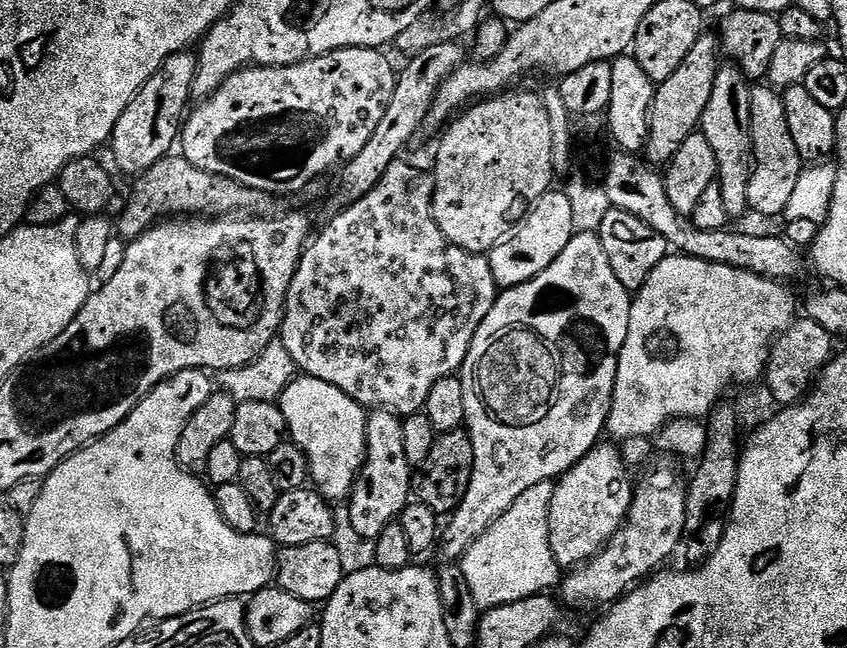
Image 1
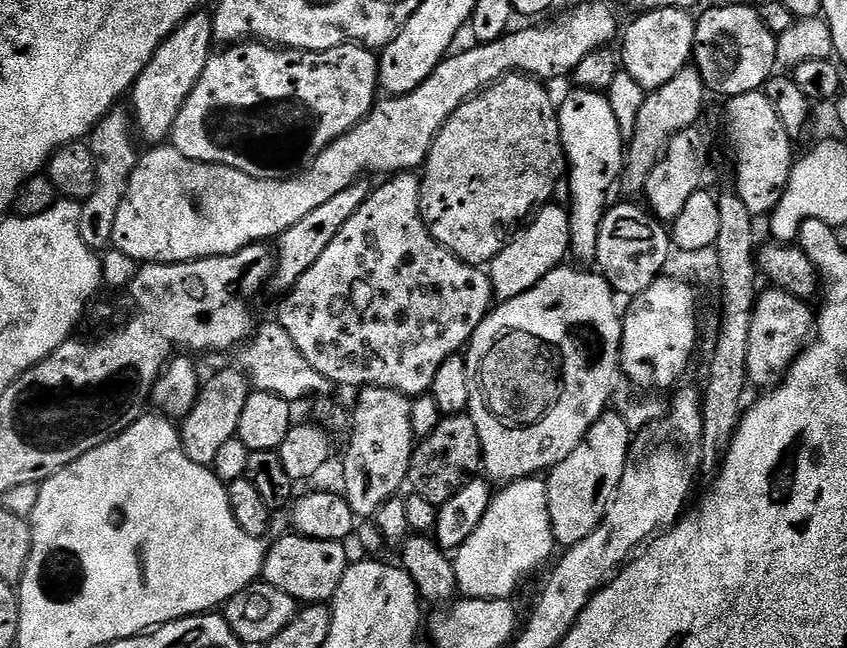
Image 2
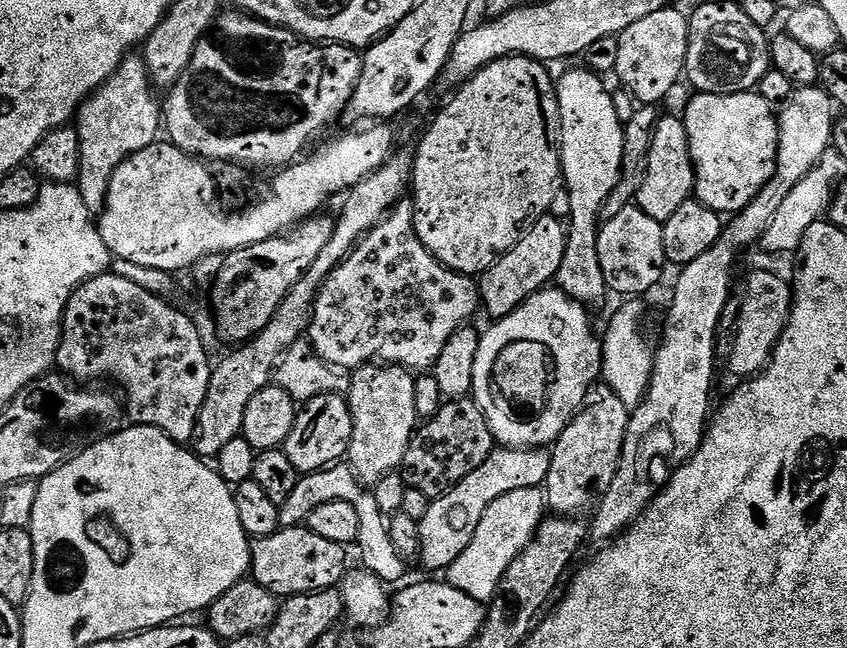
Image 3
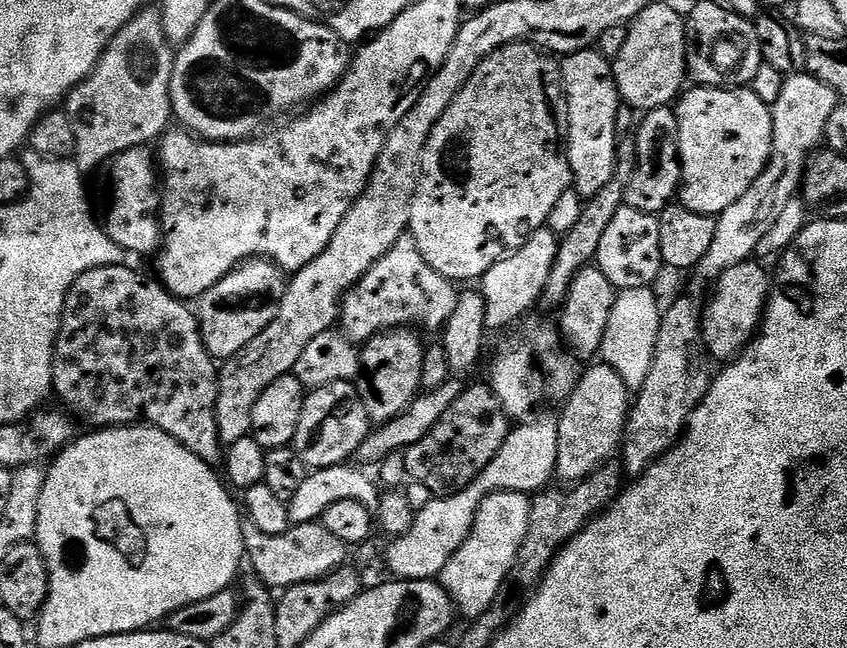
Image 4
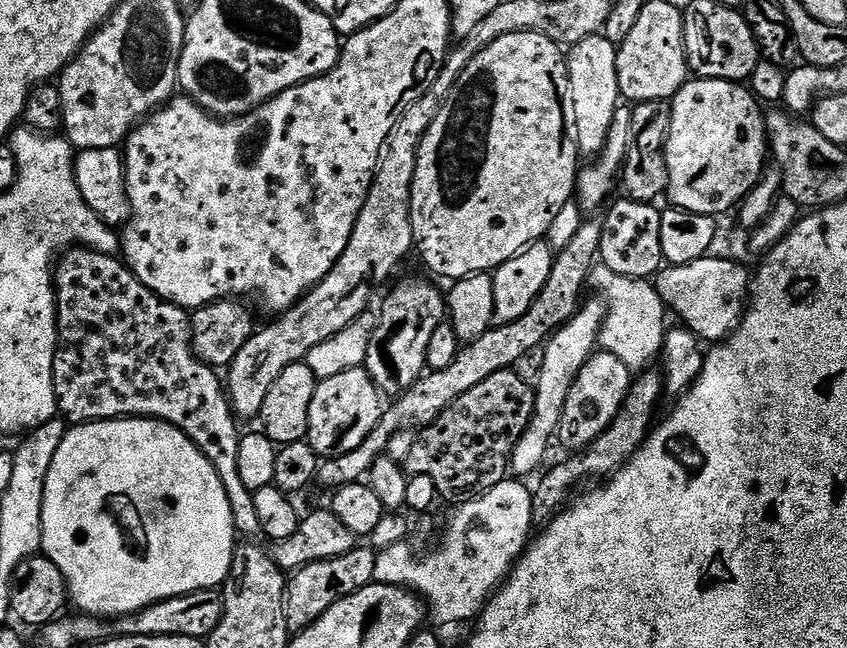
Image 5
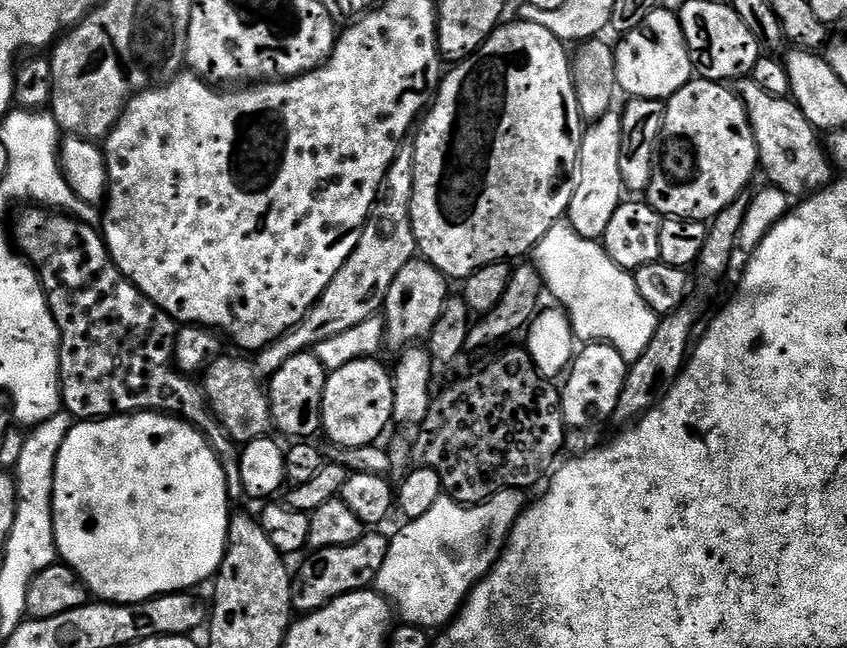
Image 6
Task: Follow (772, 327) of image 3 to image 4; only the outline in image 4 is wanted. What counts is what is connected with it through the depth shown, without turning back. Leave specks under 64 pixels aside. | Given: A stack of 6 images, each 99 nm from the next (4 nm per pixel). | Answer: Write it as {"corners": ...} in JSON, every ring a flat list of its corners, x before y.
{"corners":[[753,258,732,266,720,276,716,297,702,308,704,326,704,345,708,347,709,357,713,361,731,362,751,344,760,330,764,318,764,307,768,305,768,296,774,283,770,272,759,259]]}

